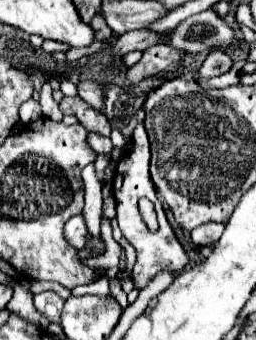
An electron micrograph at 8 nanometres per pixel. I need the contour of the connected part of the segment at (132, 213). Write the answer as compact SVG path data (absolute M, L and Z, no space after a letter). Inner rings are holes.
M137 125L131 141L133 141L133 149L123 153L121 161L117 163L117 171L113 177L113 195L117 201L117 221L119 221L121 233L137 251L137 263L133 267L133 283L137 289L143 289L159 271L163 271L163 269L179 271L189 259L187 259L181 243L177 241L171 225L167 223L165 211L157 199L157 191L155 191L155 185L153 185L151 175L149 175L149 139L147 139L143 125ZM139 197L147 197L149 201L153 201L153 205L157 209L157 219L159 219L159 231L157 233L151 233L145 227L143 219L139 217L139 209L137 209Z

